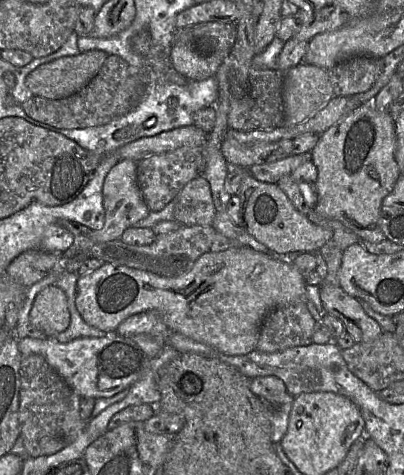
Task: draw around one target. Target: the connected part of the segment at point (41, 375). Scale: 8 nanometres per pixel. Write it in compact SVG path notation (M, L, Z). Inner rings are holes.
M39 354L21 355L19 374L18 418L26 457L55 454L73 443L86 428L88 421L80 417L81 397Z

